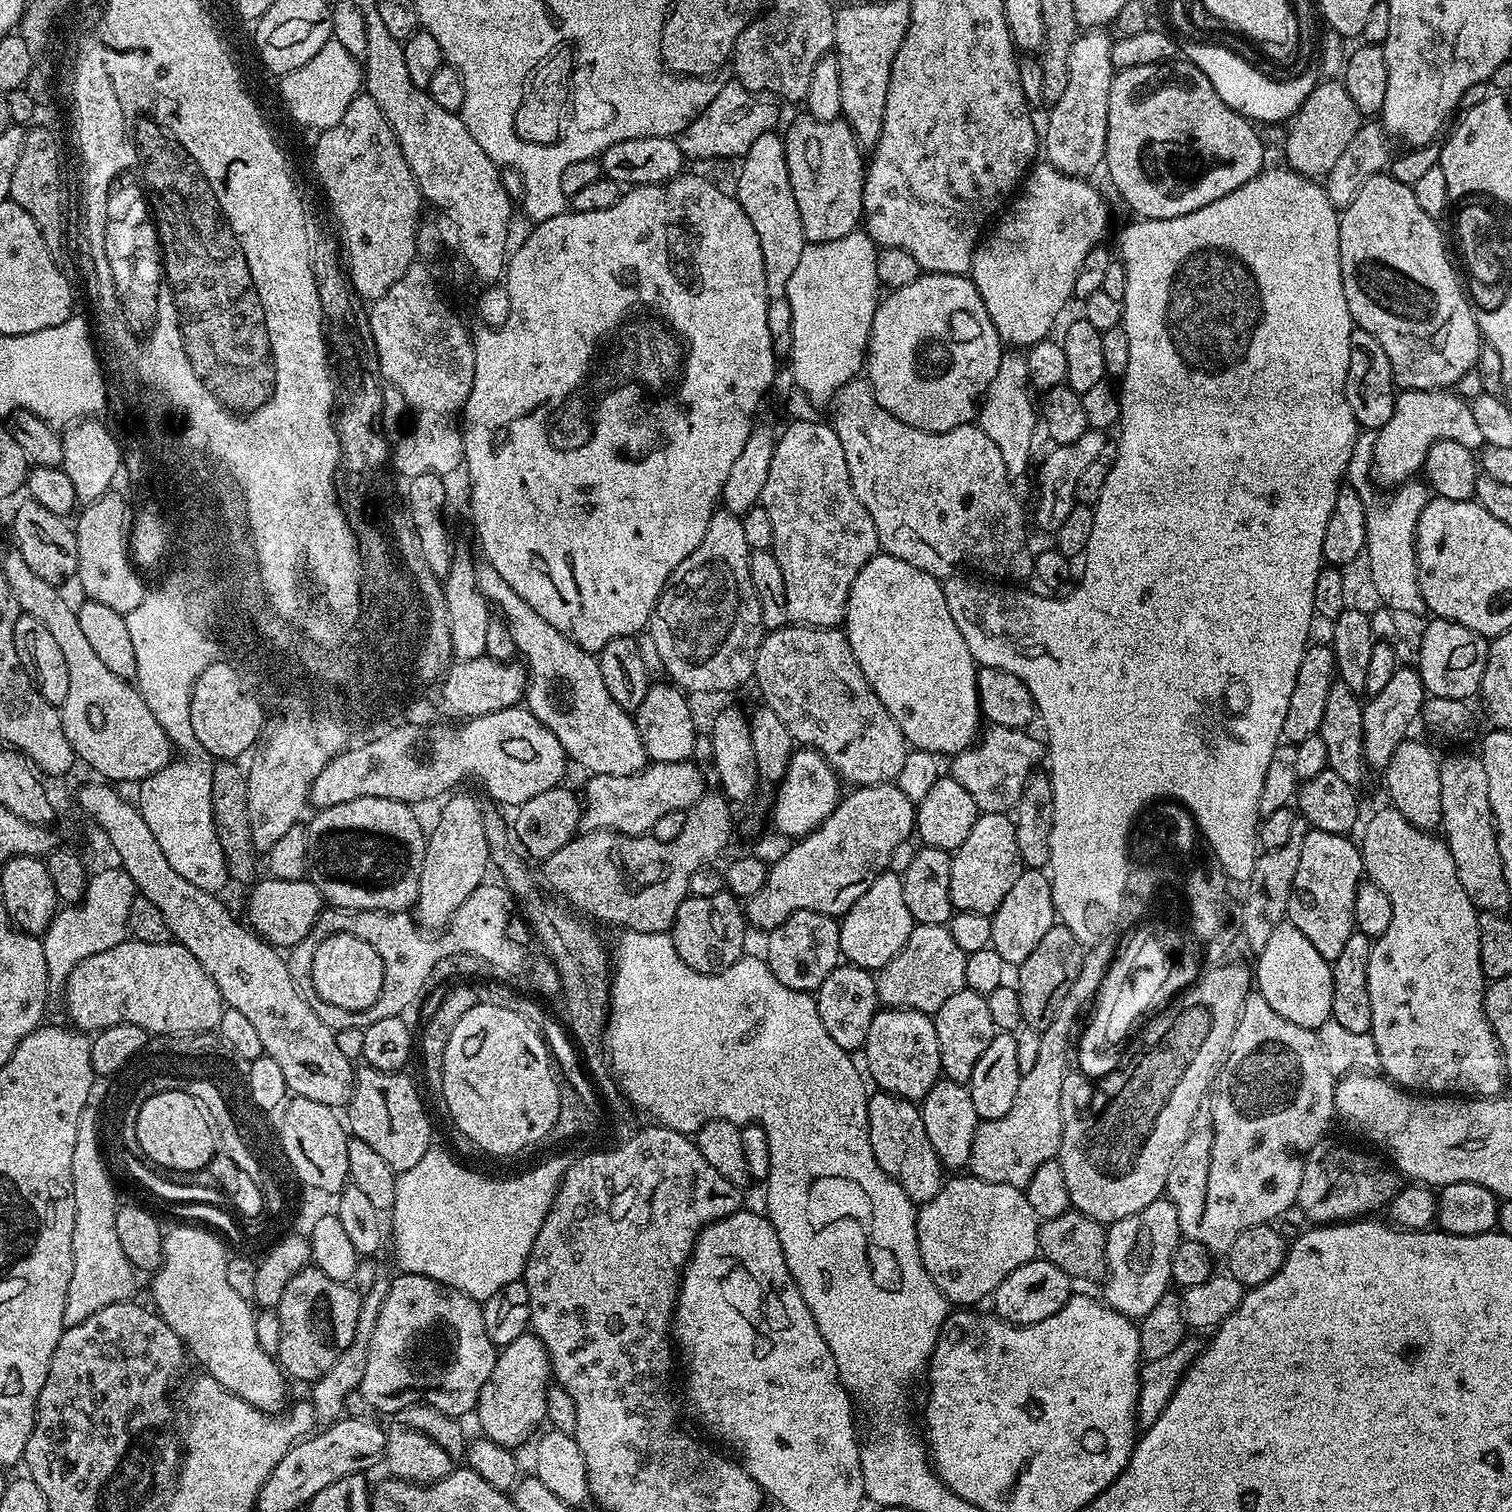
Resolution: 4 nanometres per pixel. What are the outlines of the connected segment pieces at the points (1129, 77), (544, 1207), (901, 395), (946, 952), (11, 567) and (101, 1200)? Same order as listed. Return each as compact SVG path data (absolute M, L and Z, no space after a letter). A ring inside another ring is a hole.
M1165 62L1163 64L1136 64L1132 68L1121 68L1113 75L1108 95L1108 129L1106 130L1106 150L1104 151L1104 164L1108 168L1108 176L1116 187L1116 192L1133 208L1137 217L1145 220L1165 220L1166 218L1182 218L1182 214L1194 214L1194 210L1202 210L1202 206L1210 206L1210 202L1218 202L1218 198L1226 198L1238 186L1250 182L1265 167L1264 144L1255 132L1253 121L1247 116L1235 112L1210 86L1210 78L1202 74L1192 64L1187 62Z
M428 1148L416 1165L396 1178L396 1201L390 1213L390 1244L392 1240L396 1247L399 1271L434 1278L434 1282L442 1282L477 1302L488 1300L490 1294L502 1290L502 1286L523 1277L534 1238L538 1238L538 1230L542 1230L542 1222L554 1202L565 1171L565 1161L548 1160L509 1180L487 1180L463 1168L446 1149Z
M924 272L914 282L891 289L877 304L868 339L866 379L882 410L923 432L945 432L977 419L984 394L998 374L1001 355L1000 335L971 279Z
M916 924L906 946L876 976L878 998L884 1008L909 1008L935 1014L950 998L965 988L966 954L942 924Z
M15 550L5 554L2 570L6 574L6 582L10 582L10 590L14 590L14 598L18 598L21 613L38 618L66 658L70 690L66 694L66 702L59 705L59 710L62 730L66 730L66 739L70 741L73 753L79 759L81 756L100 775L97 777L108 782L139 782L173 763L174 749L168 735L162 726L158 726L154 714L150 714L150 706L146 706L140 697L139 688L118 678L118 674L114 674L99 660L82 626L78 626L76 608L64 601L61 589L38 578L22 554Z
M86 1112L78 1122L78 1138L74 1142L72 1155L72 1197L74 1198L74 1238L72 1239L72 1253L74 1254L74 1270L70 1278L70 1290L66 1298L64 1323L71 1326L78 1322L86 1322L90 1314L98 1314L98 1310L111 1304L123 1304L133 1299L132 1291L136 1288L136 1276L126 1254L122 1254L122 1245L118 1242L116 1230L116 1188L108 1177L108 1168L100 1157L100 1133L93 1123L93 1113Z

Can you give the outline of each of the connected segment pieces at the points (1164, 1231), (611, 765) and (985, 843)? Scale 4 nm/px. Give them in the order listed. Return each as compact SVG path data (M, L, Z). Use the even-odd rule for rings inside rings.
M1161 1198L1150 1202L1146 1210L1134 1214L1125 1220L1115 1220L1107 1225L1104 1237L1104 1261L1108 1263L1108 1275L1103 1281L1103 1299L1108 1307L1115 1312L1121 1312L1129 1318L1142 1318L1158 1306L1162 1297L1169 1295L1170 1285L1172 1284L1172 1259L1174 1250L1180 1245L1182 1237L1178 1226L1178 1210L1167 1200Z
M484 562L476 569L480 592L487 598L489 605L500 607L499 615L508 625L510 634L514 638L514 646L521 657L528 659L526 663L526 707L529 712L538 718L558 738L564 747L565 755L569 761L581 764L585 773L594 776L629 776L641 772L649 763L648 752L644 748L642 738L636 729L635 719L610 698L610 690L606 690L606 682L602 682L600 661L595 655L582 650L571 640L566 638L538 610L534 610L527 602L515 592L512 587L494 570L494 566Z
M986 812L977 815L974 830L966 842L951 853L950 898L956 912L977 912L991 916L1002 906L1002 898L1010 894L1014 882L1026 871L1018 854L1016 822L1011 815L1002 812Z

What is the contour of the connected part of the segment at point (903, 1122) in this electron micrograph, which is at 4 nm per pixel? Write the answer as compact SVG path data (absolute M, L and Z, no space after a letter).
M873 1091L868 1098L868 1133L870 1150L874 1150L878 1166L882 1166L882 1170L906 1190L913 1204L923 1206L938 1194L946 1176L938 1154L934 1154L934 1146L930 1146L930 1138L926 1138L920 1109L913 1101L892 1092Z

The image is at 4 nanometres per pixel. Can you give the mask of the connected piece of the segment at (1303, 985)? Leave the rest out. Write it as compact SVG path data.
M1290 922L1275 926L1273 934L1266 941L1266 946L1255 957L1254 988L1270 1002L1274 1014L1302 1026L1318 1030L1332 1019L1332 966L1330 961L1322 958L1313 944L1306 939L1306 934Z

